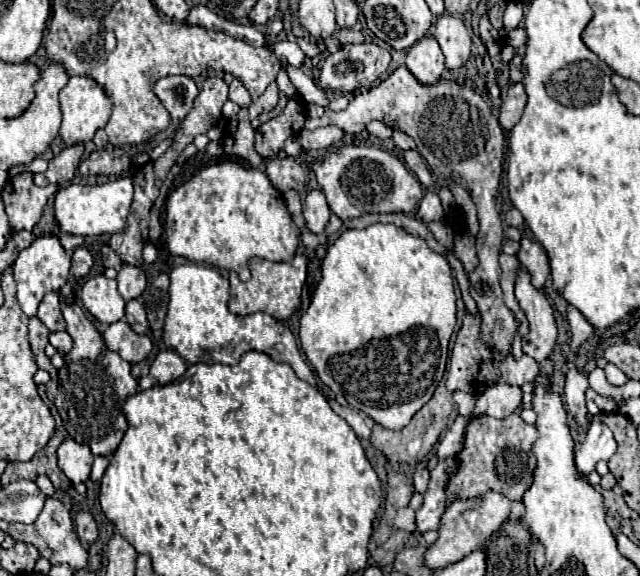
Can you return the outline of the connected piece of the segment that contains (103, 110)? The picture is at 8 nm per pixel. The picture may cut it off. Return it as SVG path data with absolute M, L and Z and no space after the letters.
M73 76L69 78L67 86L59 94L61 100L61 112L63 112L63 124L59 130L59 136L65 146L75 146L75 144L85 144L93 138L93 134L99 128L105 128L109 116L111 116L111 102L103 88L99 88L91 78L87 76Z

